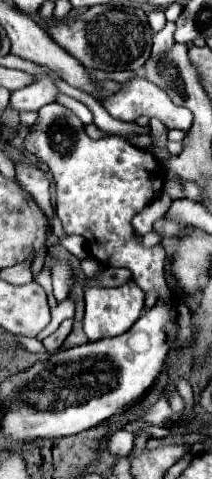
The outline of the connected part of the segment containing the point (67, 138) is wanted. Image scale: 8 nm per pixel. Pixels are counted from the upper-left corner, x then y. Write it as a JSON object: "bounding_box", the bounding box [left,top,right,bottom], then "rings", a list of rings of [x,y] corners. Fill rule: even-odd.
{"bounding_box":[25,102,167,292],"rings":[[[57,102],[39,110],[39,118],[25,138],[25,150],[53,172],[57,184],[57,216],[65,234],[83,236],[89,254],[101,264],[129,268],[133,280],[145,292],[165,284],[165,248],[161,244],[145,248],[143,236],[131,224],[131,218],[147,208],[165,184],[167,168],[151,152],[129,144],[117,134],[99,140],[89,138],[83,132],[81,120]]]}

